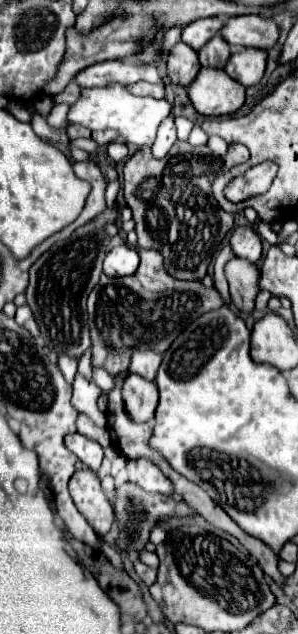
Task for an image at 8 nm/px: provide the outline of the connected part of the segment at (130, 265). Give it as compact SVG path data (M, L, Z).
M121 244L107 252L103 262L103 272L107 276L131 276L135 274L137 266L139 266L137 250L129 248L127 244Z

